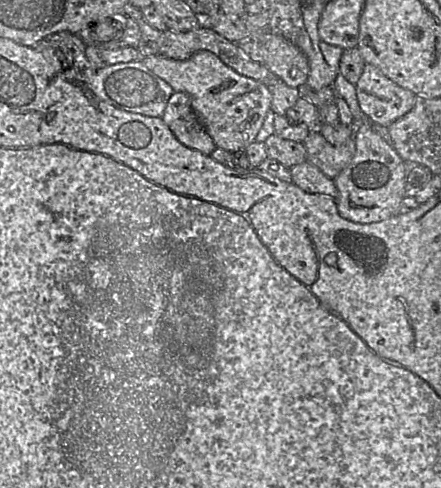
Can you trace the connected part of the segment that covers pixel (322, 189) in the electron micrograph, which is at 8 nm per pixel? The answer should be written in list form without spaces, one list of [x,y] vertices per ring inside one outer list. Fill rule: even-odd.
[[[309,162],[296,165],[291,170],[292,183],[307,193],[333,197],[337,201],[338,190],[334,180]]]

